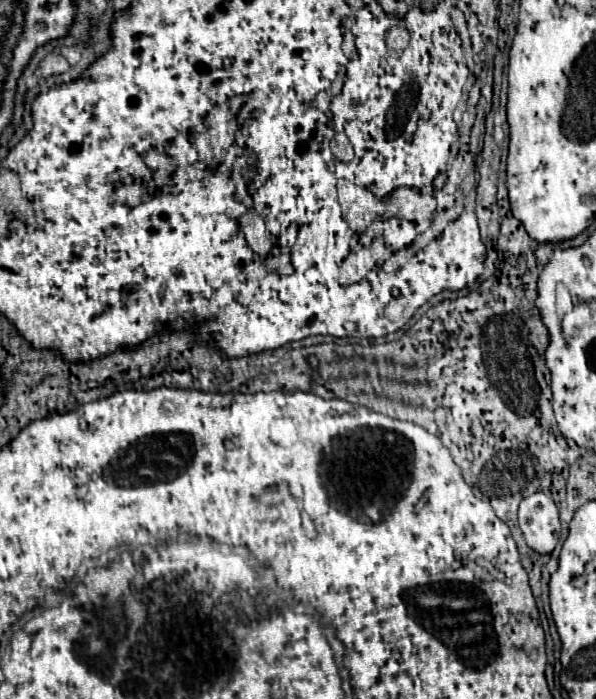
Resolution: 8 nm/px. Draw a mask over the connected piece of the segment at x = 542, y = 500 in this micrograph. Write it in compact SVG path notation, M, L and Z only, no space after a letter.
M535 492L519 504L519 528L529 548L539 554L551 554L561 532L559 510L543 492Z

